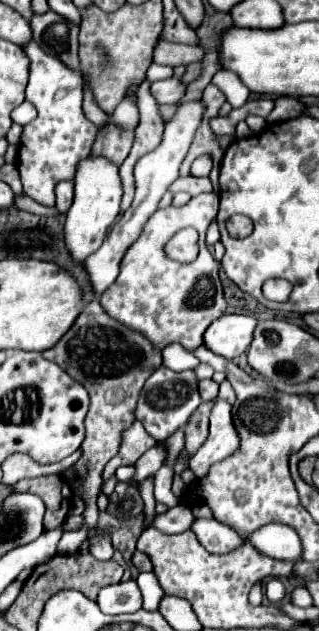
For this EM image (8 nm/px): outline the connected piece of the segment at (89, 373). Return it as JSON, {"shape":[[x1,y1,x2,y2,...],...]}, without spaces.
{"shape":[[93,300,83,308,77,324,73,324,73,328,53,348,43,352,47,360,61,364,61,368,65,368,69,376,79,380,91,396,91,408,85,418,87,434,81,444,81,458,71,466,73,478,69,482,71,486,79,482,75,494,79,494,85,502,83,516,89,526,89,534,99,528,97,496,103,484,103,468,119,452,123,430,127,430,135,422,135,404,145,380,153,374,155,368,161,366,161,350,155,348,153,352,153,346,155,344,141,332,113,320,103,310,99,300]]}

